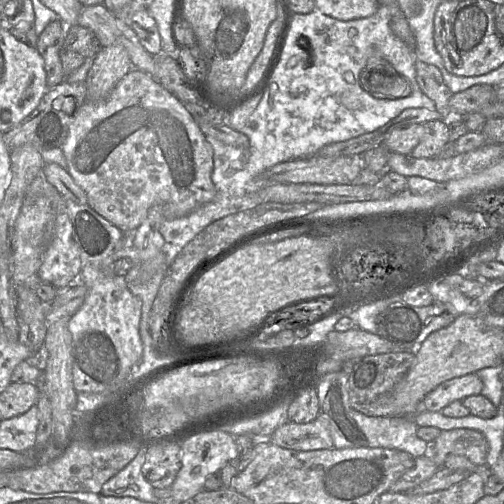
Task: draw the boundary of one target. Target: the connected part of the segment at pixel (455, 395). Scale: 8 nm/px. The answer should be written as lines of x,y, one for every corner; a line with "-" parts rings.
476,373
452,378
441,383
425,396
422,401
422,409
440,412
456,400
462,401
468,396
480,394
482,389
483,382

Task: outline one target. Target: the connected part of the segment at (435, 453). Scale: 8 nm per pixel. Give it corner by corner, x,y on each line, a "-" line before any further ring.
458,428
443,430
433,441
427,442
424,456
435,465
444,467
448,455
468,458
475,466
487,464
488,443
485,436
473,429

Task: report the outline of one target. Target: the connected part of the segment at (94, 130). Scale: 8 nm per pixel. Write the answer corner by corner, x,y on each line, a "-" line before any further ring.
132,68
114,87
110,95
101,101
86,100
73,114
73,121
69,126
68,135
61,146
66,159
66,170
74,182
86,193
88,205
103,216
122,232
136,230
146,219
148,210
159,205
162,208
164,219
170,220
183,217
198,207
211,202
216,196
216,189
212,183
213,151
206,141
205,135
184,105
174,95
168,92
161,84
147,73

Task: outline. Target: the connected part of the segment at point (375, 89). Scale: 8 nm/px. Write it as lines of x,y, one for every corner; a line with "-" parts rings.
369,57
360,74
363,89
378,99
395,100
411,94
408,83
382,57

